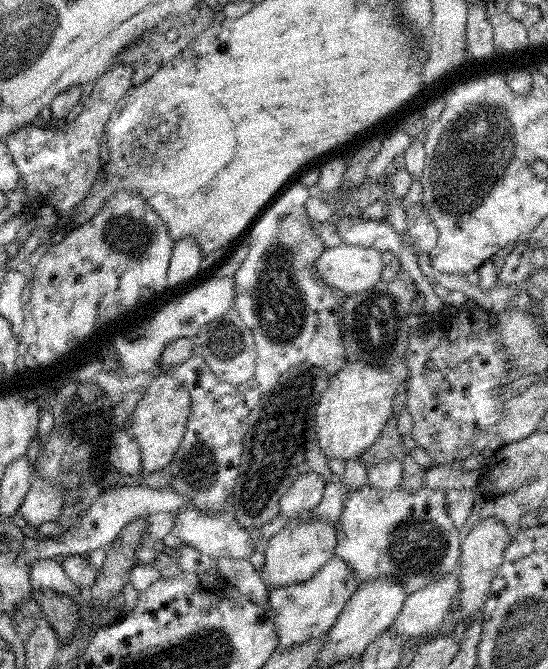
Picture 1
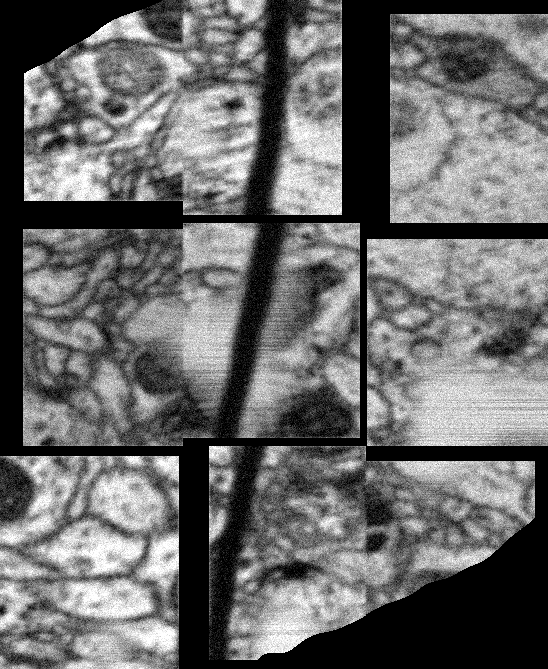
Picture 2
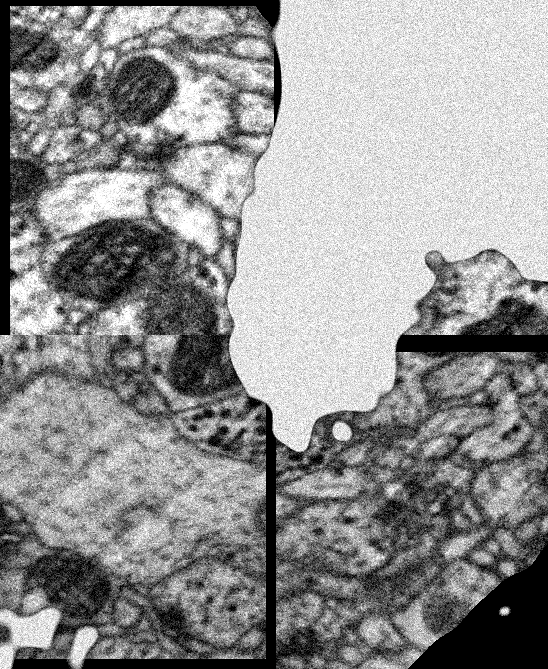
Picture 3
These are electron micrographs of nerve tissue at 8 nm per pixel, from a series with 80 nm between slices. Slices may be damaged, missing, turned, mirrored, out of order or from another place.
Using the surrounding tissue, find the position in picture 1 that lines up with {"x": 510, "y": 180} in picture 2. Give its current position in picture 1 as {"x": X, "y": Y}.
{"x": 270, "y": 72}

